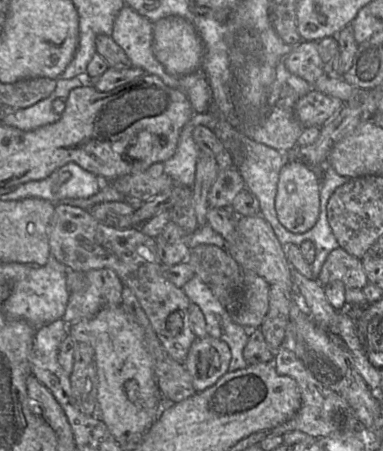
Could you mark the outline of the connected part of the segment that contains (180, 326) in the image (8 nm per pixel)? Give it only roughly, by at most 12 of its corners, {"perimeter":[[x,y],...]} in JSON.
{"perimeter":[[55,204],[51,255],[112,269],[169,356],[196,339],[190,299],[162,274],[155,238]]}

